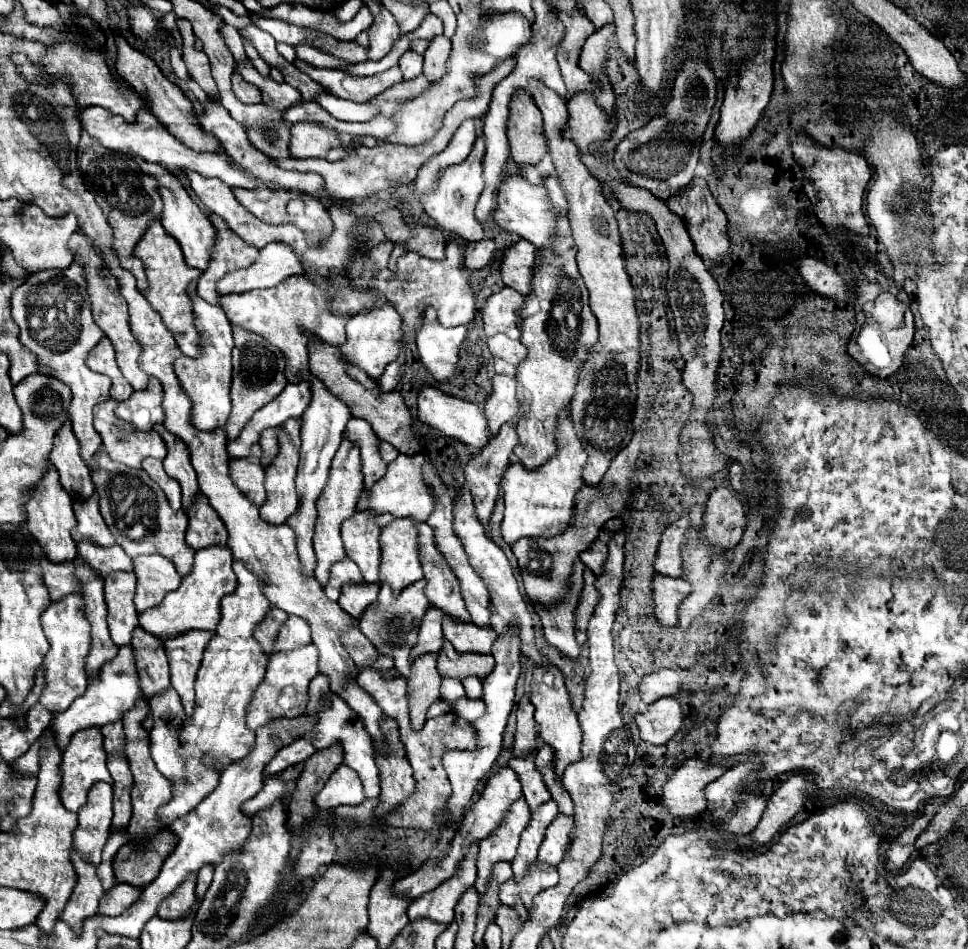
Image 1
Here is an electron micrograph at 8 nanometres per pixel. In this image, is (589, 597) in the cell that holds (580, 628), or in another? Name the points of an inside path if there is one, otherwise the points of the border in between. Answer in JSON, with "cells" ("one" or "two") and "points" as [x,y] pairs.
{"cells":"one","points":[[582,613]]}

